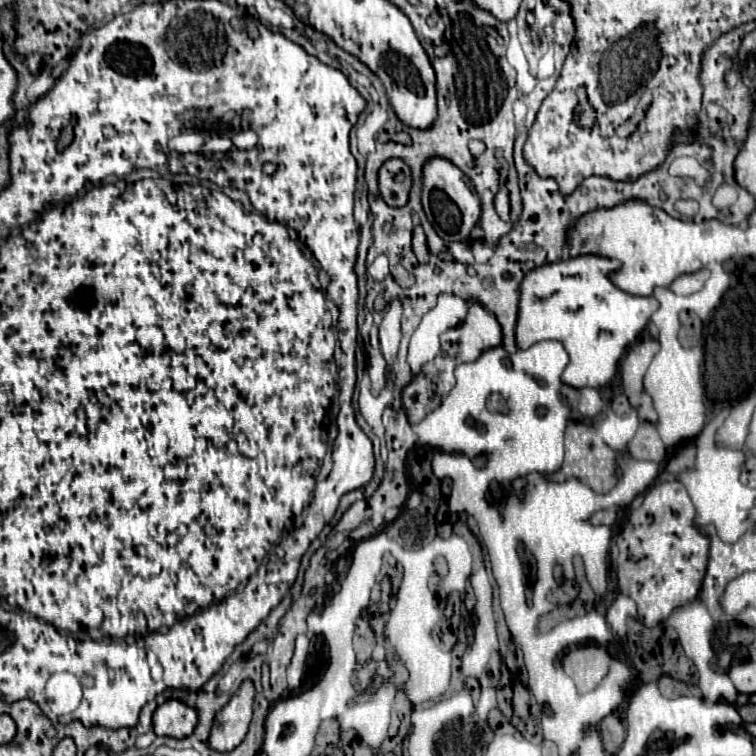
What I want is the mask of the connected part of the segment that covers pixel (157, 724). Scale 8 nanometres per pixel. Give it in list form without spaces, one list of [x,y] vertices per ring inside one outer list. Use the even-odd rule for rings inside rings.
[[[170,699],[154,711],[154,733],[166,737],[186,737],[192,735],[198,725],[198,713],[182,701]]]

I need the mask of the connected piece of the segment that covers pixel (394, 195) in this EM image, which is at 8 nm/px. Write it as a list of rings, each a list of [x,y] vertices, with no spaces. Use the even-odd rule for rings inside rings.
[[[388,159],[380,167],[380,195],[390,207],[404,207],[412,187],[410,167],[402,159]]]

